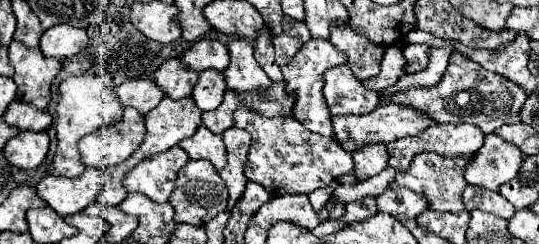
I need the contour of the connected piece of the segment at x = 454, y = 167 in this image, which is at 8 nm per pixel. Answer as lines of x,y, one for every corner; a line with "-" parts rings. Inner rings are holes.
419,153
413,157
409,169
405,173
397,173
397,177
393,179
393,183
389,185
389,189
397,189
397,187
405,187
415,191
417,195
427,199
427,207
433,211
451,211
457,213
463,209
463,199
461,193
467,187
467,181
463,177
463,171
467,167
467,163
471,161
471,157
441,157
437,153
-
415,165
419,165
415,169

